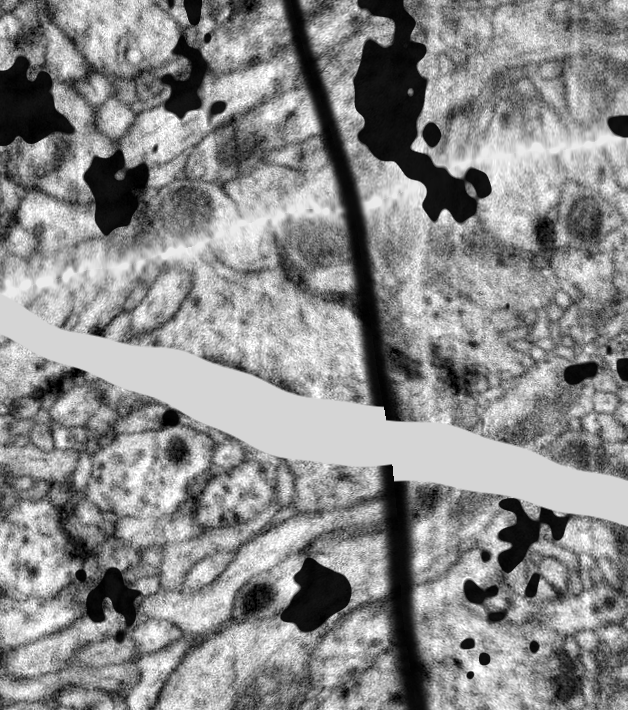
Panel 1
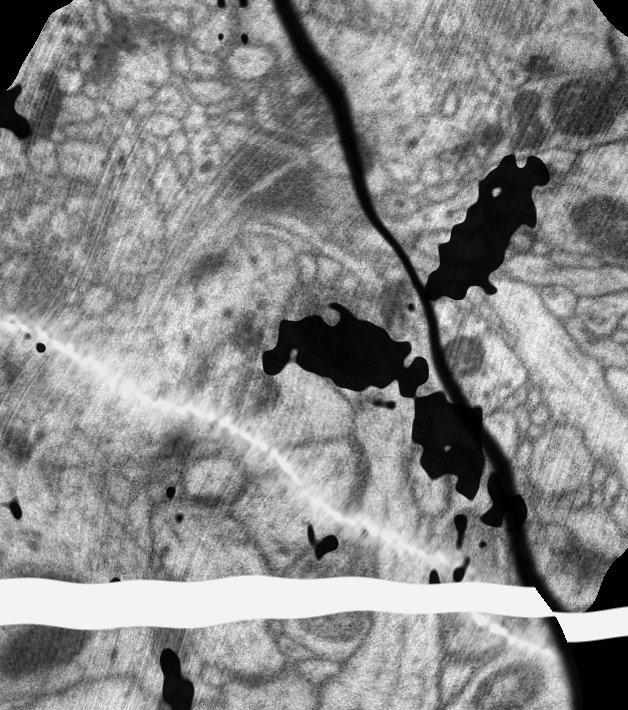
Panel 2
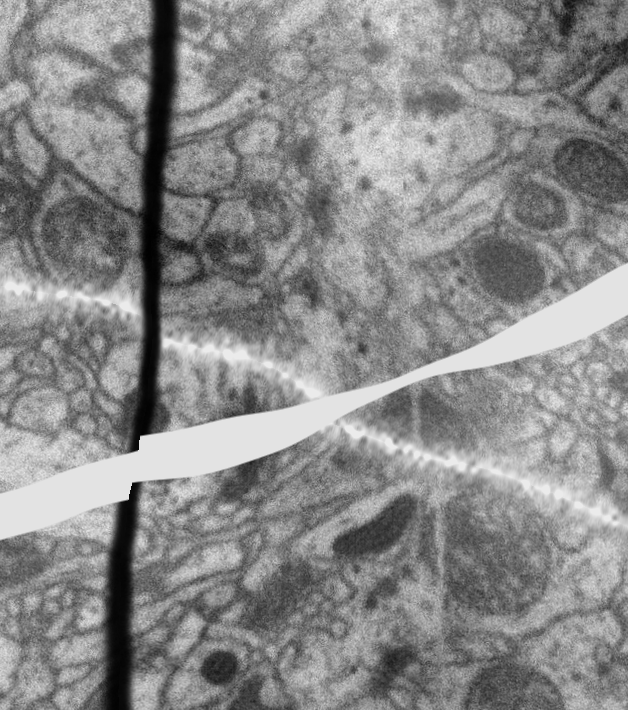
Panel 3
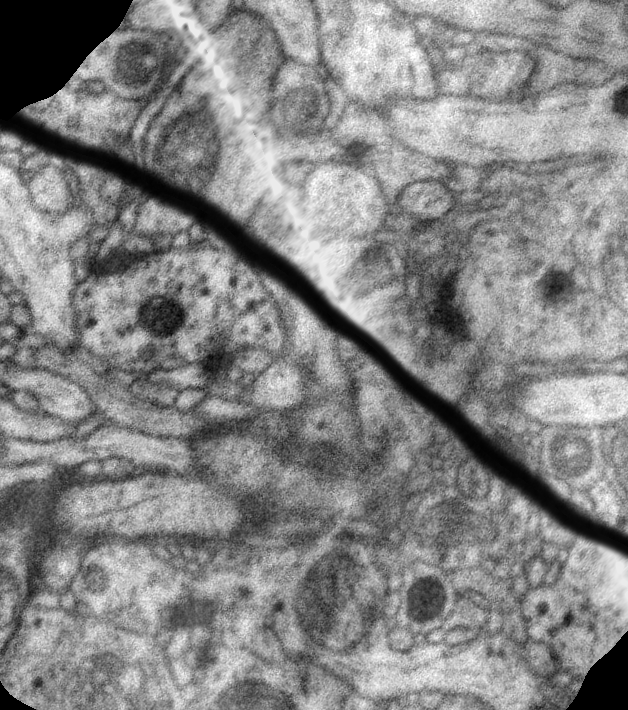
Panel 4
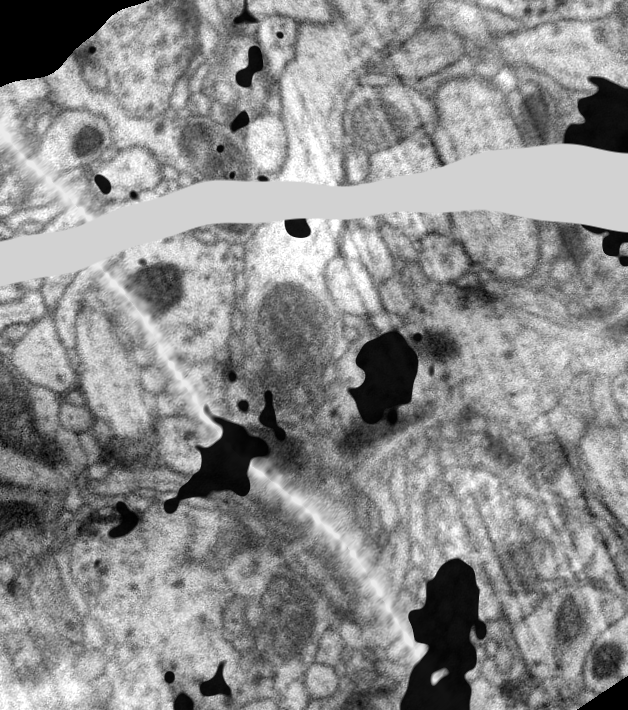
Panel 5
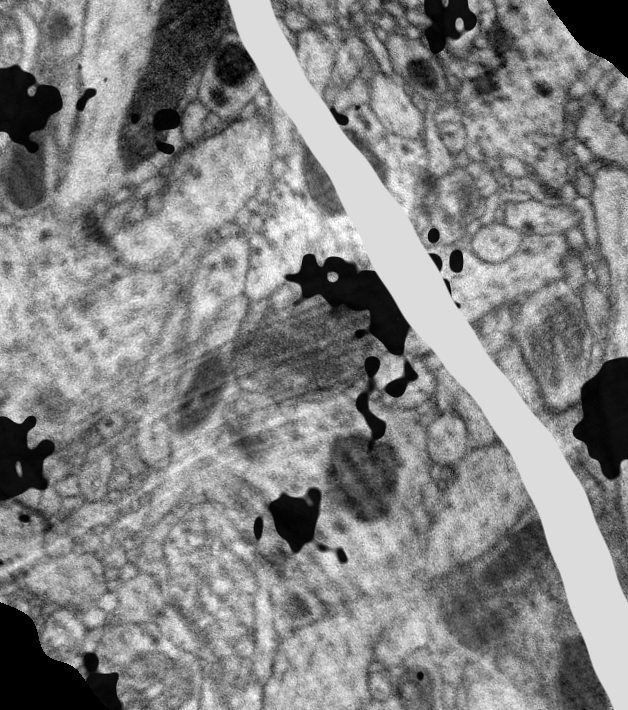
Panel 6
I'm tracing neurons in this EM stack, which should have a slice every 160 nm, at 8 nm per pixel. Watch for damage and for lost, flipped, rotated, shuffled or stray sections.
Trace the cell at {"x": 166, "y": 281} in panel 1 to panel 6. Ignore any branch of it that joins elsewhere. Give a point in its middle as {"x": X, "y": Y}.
{"x": 393, "y": 108}

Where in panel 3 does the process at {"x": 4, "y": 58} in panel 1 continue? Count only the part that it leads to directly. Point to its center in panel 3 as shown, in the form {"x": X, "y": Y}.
{"x": 32, "y": 153}

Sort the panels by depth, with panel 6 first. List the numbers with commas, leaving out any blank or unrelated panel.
6, 5, 2, 3, 4, 1

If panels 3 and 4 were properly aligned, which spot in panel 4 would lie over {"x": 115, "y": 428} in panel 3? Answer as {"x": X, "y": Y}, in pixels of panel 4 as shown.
{"x": 98, "y": 270}

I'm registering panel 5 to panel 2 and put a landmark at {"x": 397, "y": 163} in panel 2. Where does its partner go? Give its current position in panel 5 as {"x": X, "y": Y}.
{"x": 181, "y": 525}

